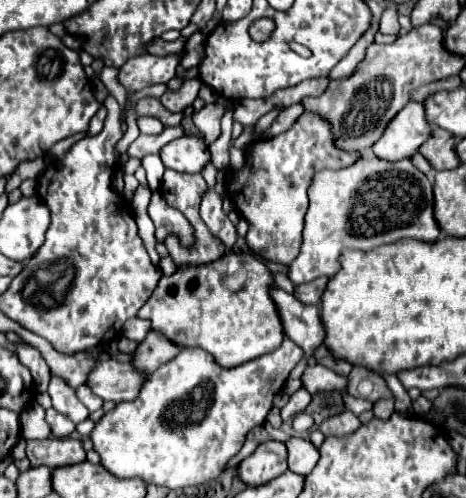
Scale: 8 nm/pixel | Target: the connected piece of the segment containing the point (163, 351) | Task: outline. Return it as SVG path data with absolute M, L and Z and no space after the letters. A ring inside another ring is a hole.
M150 330L150 334L140 342L134 352L134 362L138 368L146 368L146 372L154 372L160 364L166 364L180 352L180 346L170 342L162 332Z

